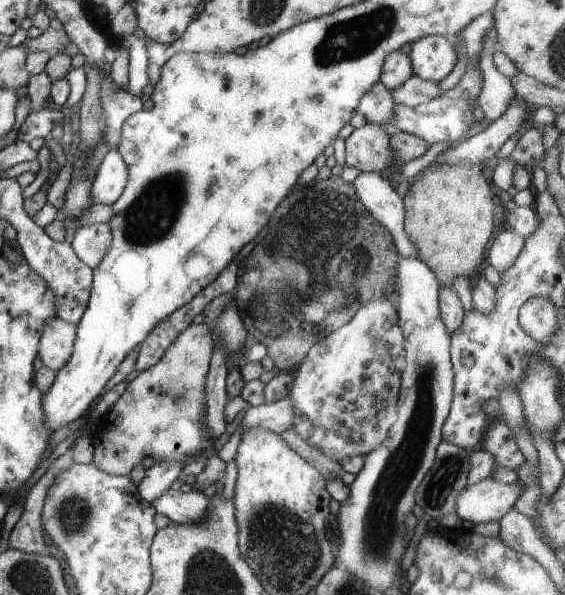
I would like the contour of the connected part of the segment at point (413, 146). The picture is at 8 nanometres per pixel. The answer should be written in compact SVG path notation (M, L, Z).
M390 131L388 144L392 153L392 164L385 166L383 170L388 173L386 180L394 188L401 176L401 174L396 174L395 171L402 168L411 159L423 155L429 145L416 135L397 131Z

